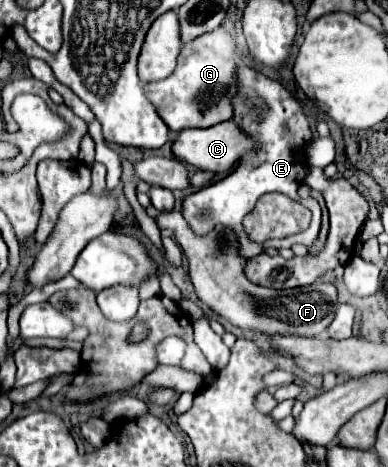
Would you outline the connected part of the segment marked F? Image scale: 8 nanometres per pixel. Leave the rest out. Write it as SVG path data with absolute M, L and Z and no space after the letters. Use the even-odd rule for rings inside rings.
M181 212L159 214L159 216L155 216L155 222L157 222L159 230L169 228L175 234L177 244L181 246L181 250L183 250L183 254L187 258L189 276L191 276L191 282L193 282L193 286L197 290L197 296L213 312L217 312L219 316L227 318L231 324L235 324L239 328L247 328L247 330L259 330L263 334L313 334L313 336L319 336L333 322L335 312L337 312L337 288L335 288L333 282L319 280L319 282L315 282L311 286L303 286L303 288L295 288L295 290L269 290L269 288L255 286L243 274L245 260L241 260L239 254L237 254L237 240L235 240L231 230L219 226L211 234L199 238L199 236L195 236L191 232L191 228L187 226L187 222L185 222Z

